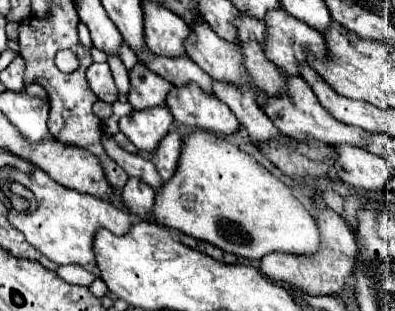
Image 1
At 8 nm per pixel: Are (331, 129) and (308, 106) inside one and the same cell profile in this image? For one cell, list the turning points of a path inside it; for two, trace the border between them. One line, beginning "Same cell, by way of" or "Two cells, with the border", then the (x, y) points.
Same cell, by way of (318, 117)

